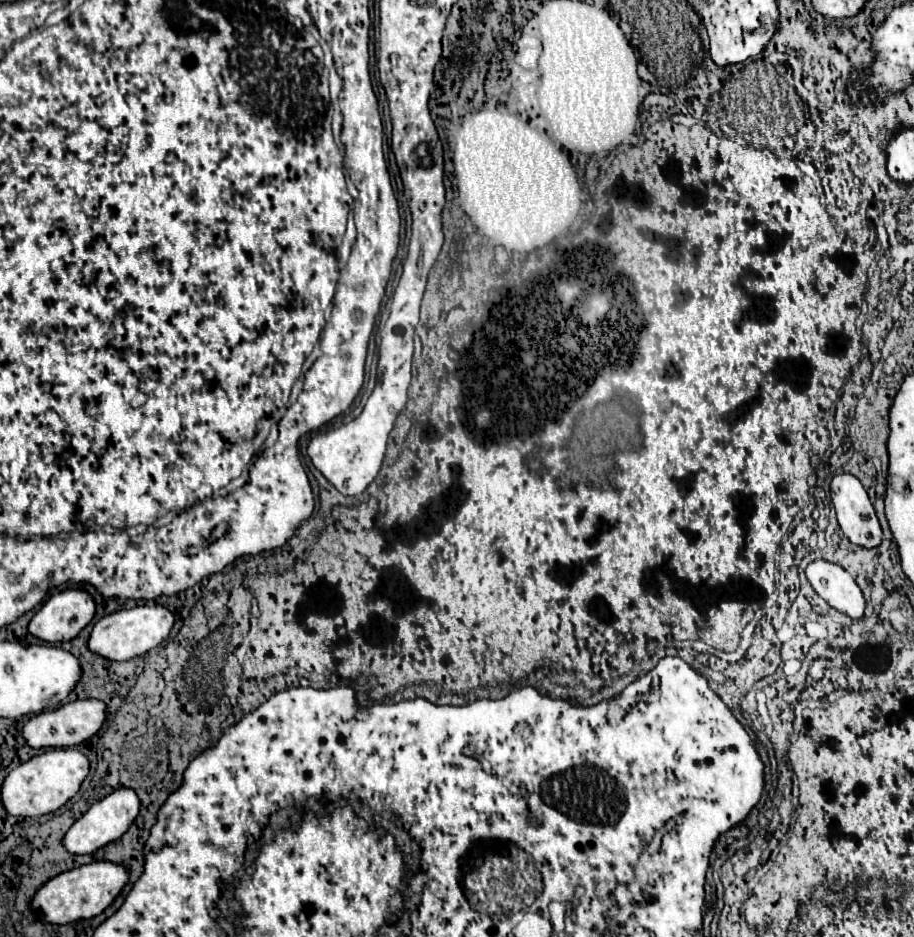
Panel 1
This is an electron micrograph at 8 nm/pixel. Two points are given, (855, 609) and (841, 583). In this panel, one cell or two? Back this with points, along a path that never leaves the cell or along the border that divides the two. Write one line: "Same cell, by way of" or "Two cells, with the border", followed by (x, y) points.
Same cell, by way of (841, 598)

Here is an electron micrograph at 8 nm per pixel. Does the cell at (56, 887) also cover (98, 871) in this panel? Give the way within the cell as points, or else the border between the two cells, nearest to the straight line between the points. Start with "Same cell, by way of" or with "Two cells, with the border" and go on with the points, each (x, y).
Same cell, by way of (79, 884)

